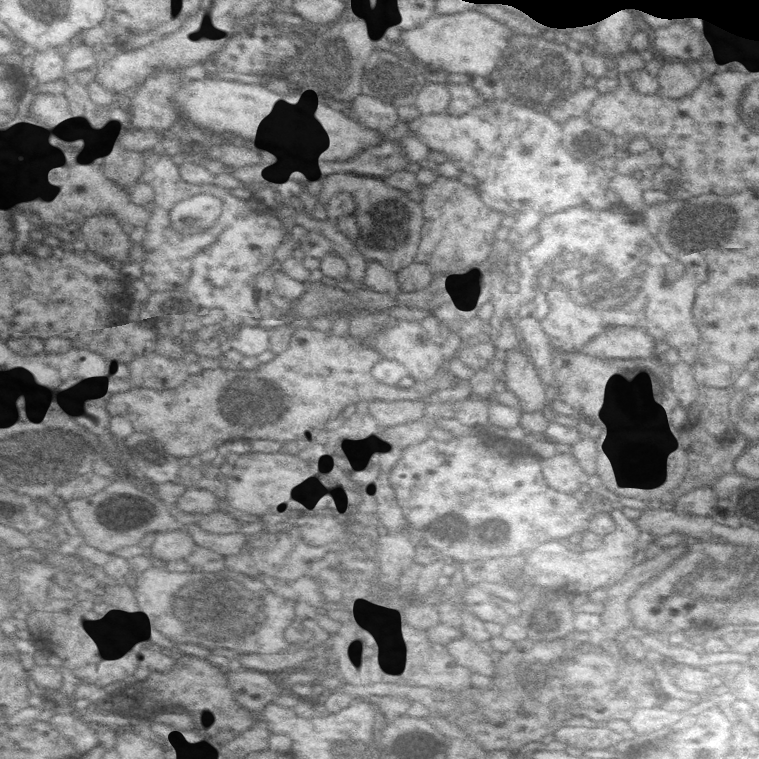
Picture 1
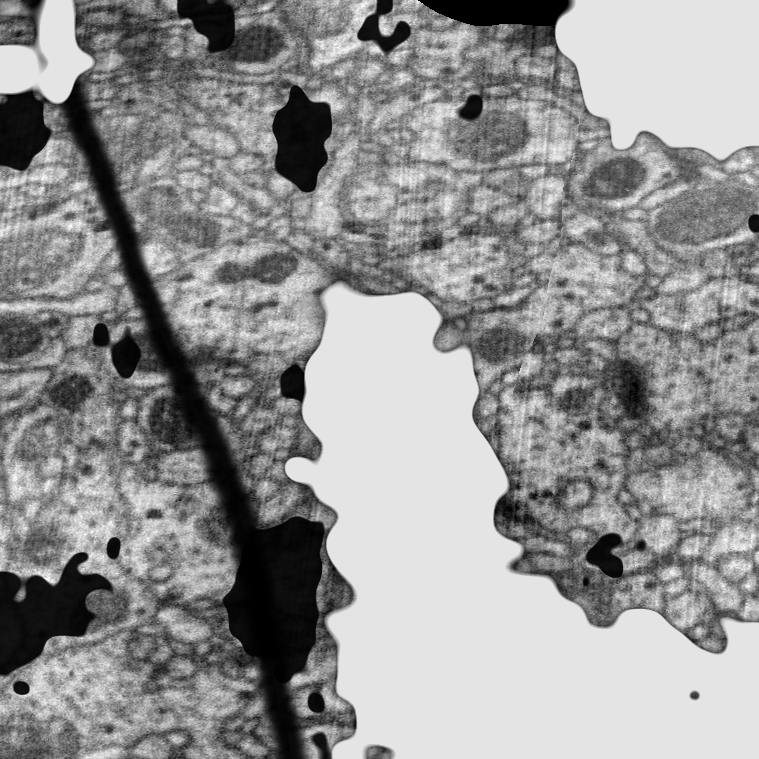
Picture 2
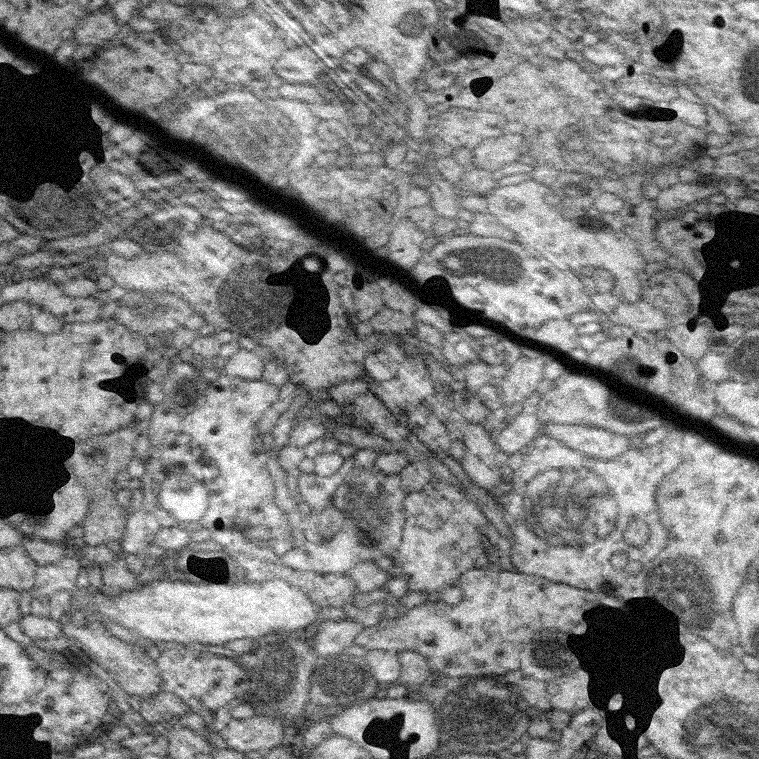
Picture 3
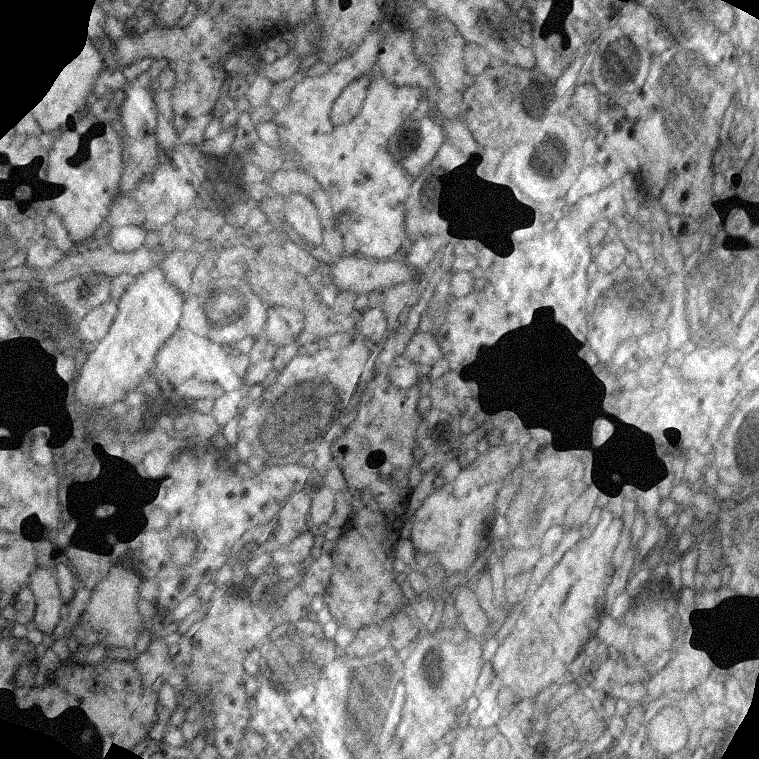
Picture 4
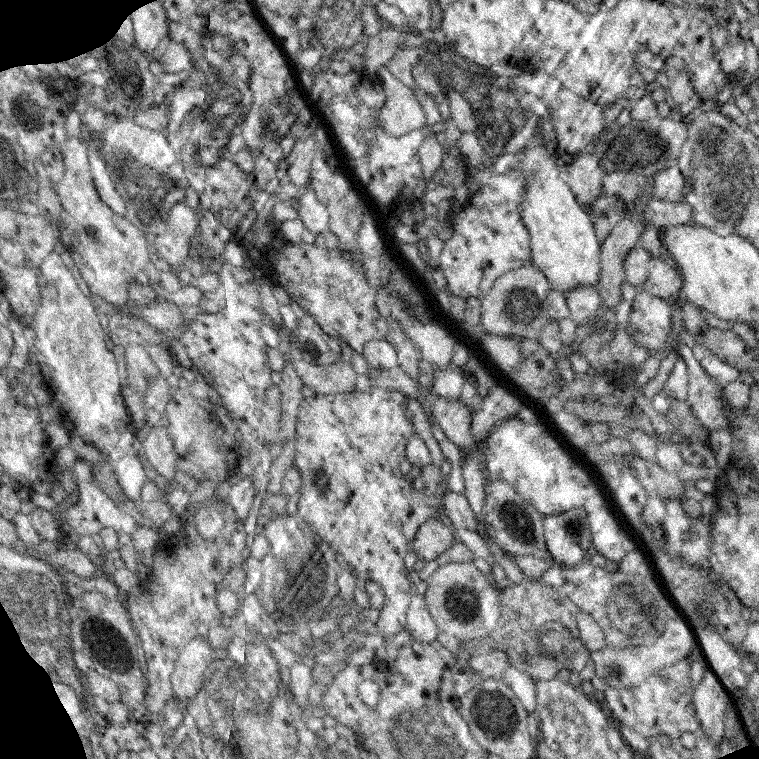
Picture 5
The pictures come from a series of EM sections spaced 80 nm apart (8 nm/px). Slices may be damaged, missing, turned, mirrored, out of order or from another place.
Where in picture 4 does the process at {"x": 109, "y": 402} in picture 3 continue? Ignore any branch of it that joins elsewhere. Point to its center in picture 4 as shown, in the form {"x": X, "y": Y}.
{"x": 230, "y": 624}

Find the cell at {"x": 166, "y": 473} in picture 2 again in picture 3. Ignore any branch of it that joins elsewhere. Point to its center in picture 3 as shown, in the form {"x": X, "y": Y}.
{"x": 594, "y": 442}

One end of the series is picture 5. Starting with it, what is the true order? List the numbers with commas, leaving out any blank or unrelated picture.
5, 4, 2, 1, 3

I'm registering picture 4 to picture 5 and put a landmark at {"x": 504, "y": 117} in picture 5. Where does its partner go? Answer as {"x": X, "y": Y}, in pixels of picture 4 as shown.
{"x": 81, "y": 430}

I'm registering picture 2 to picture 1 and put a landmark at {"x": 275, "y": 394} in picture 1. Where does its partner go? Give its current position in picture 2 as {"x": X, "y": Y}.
{"x": 479, "y": 357}

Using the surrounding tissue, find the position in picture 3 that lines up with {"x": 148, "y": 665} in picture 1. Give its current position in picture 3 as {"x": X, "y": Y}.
{"x": 192, "y": 63}

